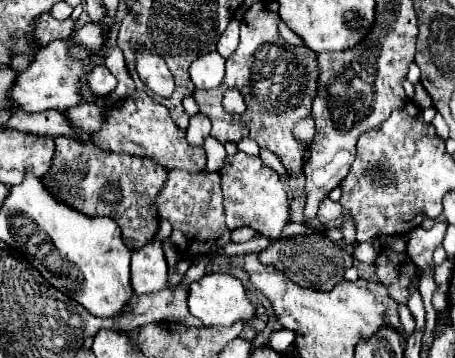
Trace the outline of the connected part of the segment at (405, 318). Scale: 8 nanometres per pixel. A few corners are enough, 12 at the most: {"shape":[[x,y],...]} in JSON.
{"shape":[[406,305],[398,307],[400,323],[404,327],[406,339],[416,327],[414,317]]}

